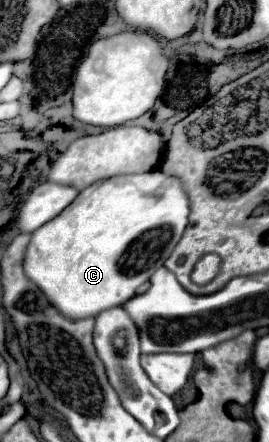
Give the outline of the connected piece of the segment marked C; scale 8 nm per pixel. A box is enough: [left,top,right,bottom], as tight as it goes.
[24,170,188,318]

